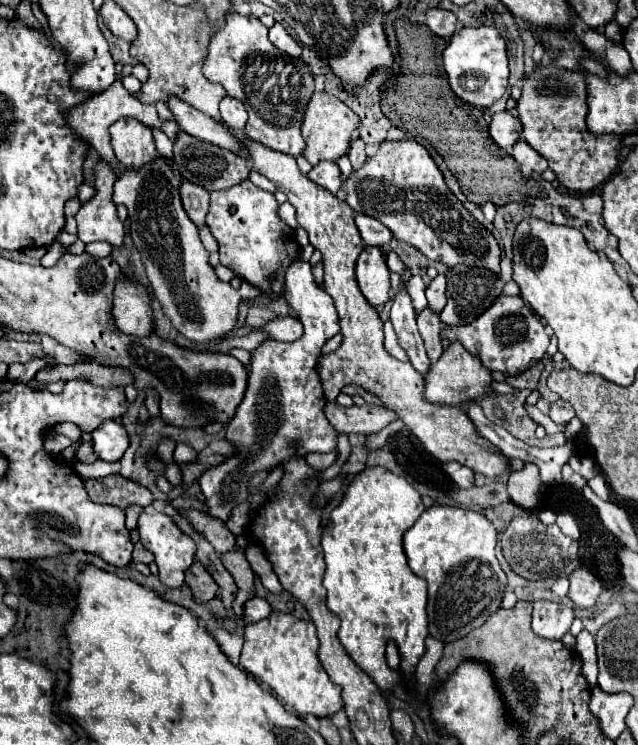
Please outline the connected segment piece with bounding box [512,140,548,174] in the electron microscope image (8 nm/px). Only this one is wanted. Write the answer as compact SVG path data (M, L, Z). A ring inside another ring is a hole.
M520 140L520 142L514 146L512 156L514 156L514 160L516 160L518 164L528 166L530 170L534 170L534 172L538 172L538 174L542 174L542 172L548 168L546 160L544 160L538 152L534 152L524 140Z

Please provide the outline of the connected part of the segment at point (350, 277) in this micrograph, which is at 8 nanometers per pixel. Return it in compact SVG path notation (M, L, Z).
M238 132L238 140L242 142L242 148L246 150L248 160L252 162L252 168L262 176L266 176L268 180L272 180L276 188L288 196L288 202L300 214L298 224L308 232L310 244L322 252L324 290L334 300L340 318L340 334L344 336L338 350L334 350L328 356L320 356L318 360L318 374L324 386L325 399L334 402L344 384L360 384L366 390L374 392L382 402L396 408L398 416L412 430L412 434L418 438L425 450L440 462L454 460L490 478L510 474L512 472L510 458L504 456L498 448L494 448L494 444L490 444L484 436L476 432L472 420L466 416L464 410L424 402L422 374L416 372L412 364L400 362L384 350L382 320L376 308L368 304L368 300L364 298L364 294L356 284L354 268L356 268L356 258L364 248L364 244L354 224L354 210L346 202L338 200L334 194L326 192L326 188L308 180L308 176L300 172L296 158L276 152L268 146L262 146L246 138L242 132Z

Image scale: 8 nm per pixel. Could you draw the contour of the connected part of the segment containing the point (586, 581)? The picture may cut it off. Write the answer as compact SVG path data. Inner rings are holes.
M578 568L570 574L568 598L574 602L574 606L590 608L598 600L600 592L602 592L600 580L586 568Z

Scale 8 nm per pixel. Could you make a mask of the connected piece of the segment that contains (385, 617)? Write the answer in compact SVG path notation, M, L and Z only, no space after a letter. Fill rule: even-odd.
M372 466L364 468L360 474L354 476L354 480L348 484L344 492L344 500L332 510L330 524L322 532L322 550L324 550L324 562L326 562L326 574L324 574L324 588L326 588L326 606L330 612L334 612L340 618L340 630L338 640L346 648L346 652L352 656L352 660L364 668L368 676L374 678L374 682L382 690L392 690L396 684L404 684L412 680L414 668L424 654L424 638L428 636L428 620L426 620L426 582L418 578L406 562L404 550L402 550L402 534L418 520L418 516L424 512L424 504L416 488L404 480L402 476L396 476L394 472ZM394 640L402 654L400 670L392 670L386 664L386 642Z

